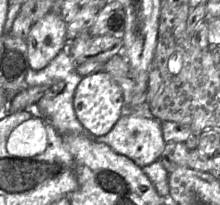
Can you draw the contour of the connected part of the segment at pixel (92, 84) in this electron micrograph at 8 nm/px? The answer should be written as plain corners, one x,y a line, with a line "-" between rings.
102,71
81,79
74,93
73,107
88,133
103,136
124,113
124,99
117,83

